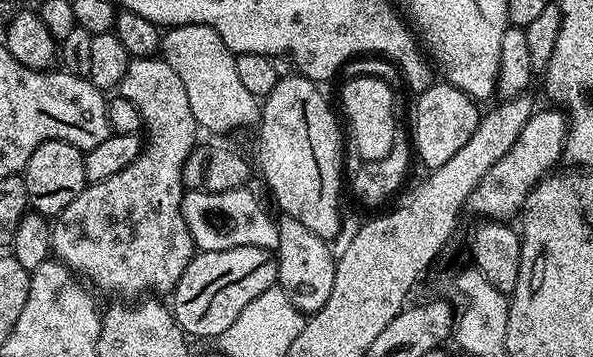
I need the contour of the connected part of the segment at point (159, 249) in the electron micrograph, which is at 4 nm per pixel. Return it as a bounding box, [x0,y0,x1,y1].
[51,58,199,299]

